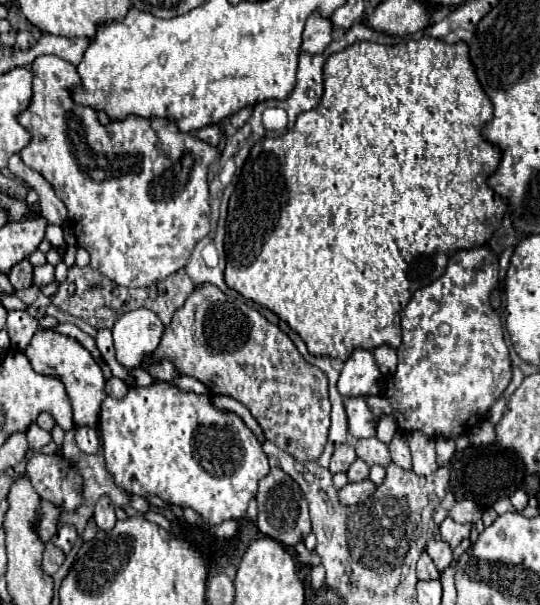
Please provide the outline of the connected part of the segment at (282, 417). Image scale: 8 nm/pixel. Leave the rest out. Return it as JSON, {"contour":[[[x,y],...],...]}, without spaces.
{"contour":[[[211,283],[197,285],[197,289],[187,297],[183,307],[175,311],[173,321],[165,329],[159,347],[143,357],[141,369],[147,369],[149,359],[153,363],[169,359],[181,375],[189,375],[203,381],[217,395],[237,399],[257,419],[265,437],[279,449],[291,453],[297,461],[317,461],[319,455],[323,453],[331,423],[329,419],[331,405],[325,373],[319,367],[309,365],[297,351],[289,335],[283,333],[277,325],[269,323],[257,309],[251,309],[245,301],[241,299],[229,301],[229,297]]]}

